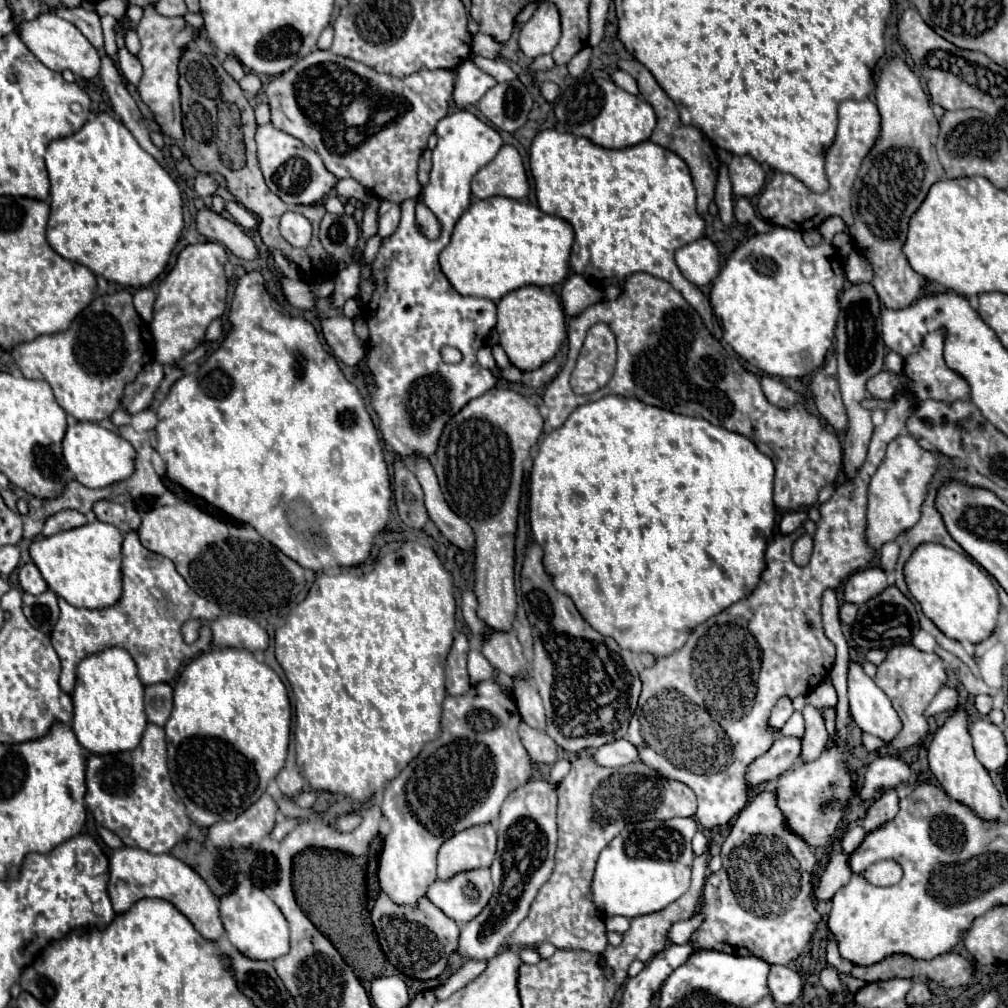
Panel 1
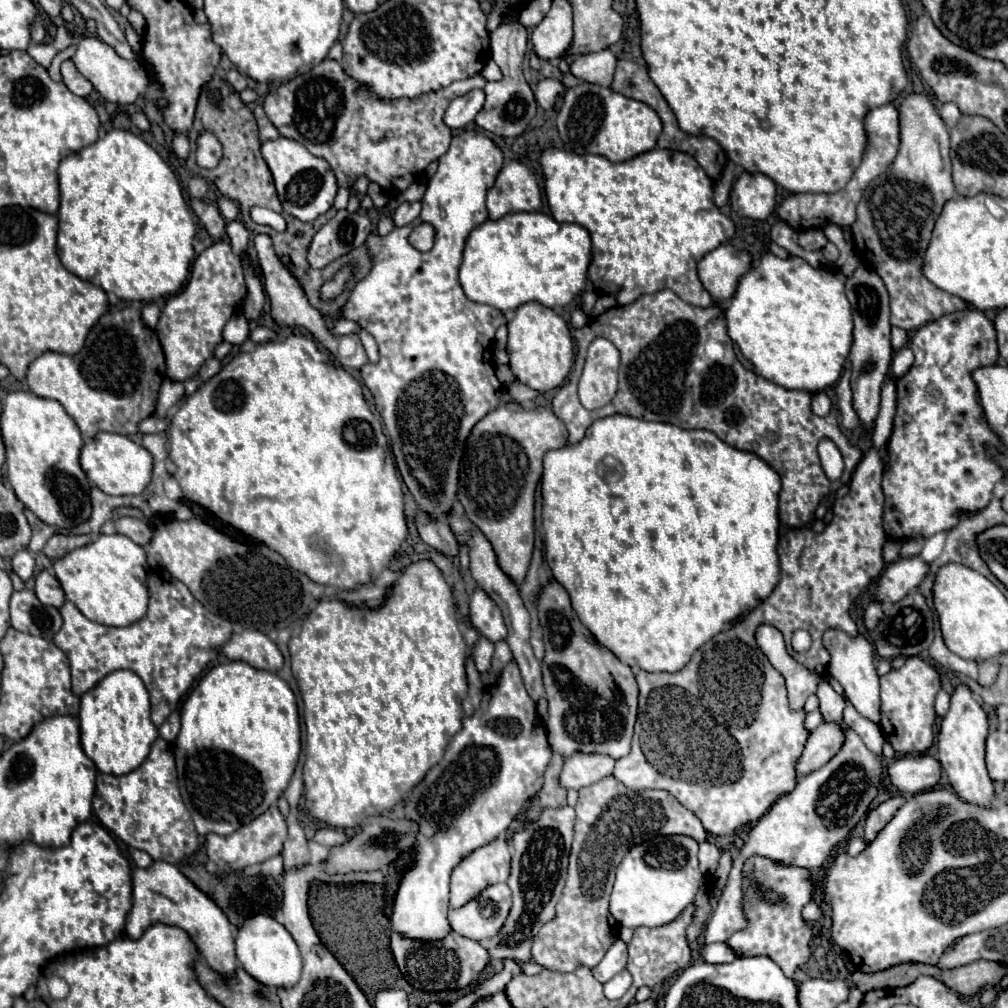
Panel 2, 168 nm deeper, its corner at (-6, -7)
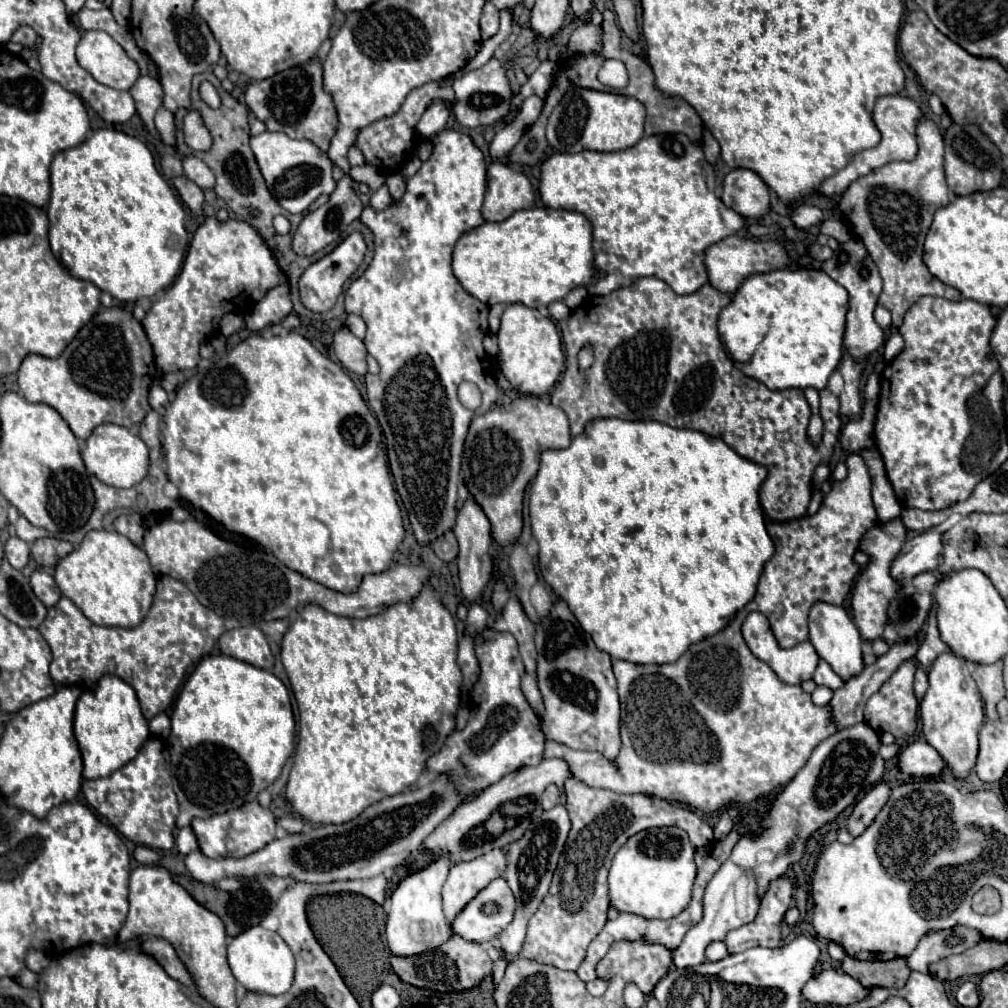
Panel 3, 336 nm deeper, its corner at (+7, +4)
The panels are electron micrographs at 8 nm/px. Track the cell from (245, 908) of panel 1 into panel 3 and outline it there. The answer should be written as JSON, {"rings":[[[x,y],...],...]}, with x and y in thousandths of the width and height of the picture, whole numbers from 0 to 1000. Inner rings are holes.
{"rings":[[[259,918],[241,924],[237,930],[229,932],[227,936],[227,957],[237,977],[245,983],[253,983],[257,987],[281,987],[289,979],[293,969],[293,951],[285,936],[275,928]]]}

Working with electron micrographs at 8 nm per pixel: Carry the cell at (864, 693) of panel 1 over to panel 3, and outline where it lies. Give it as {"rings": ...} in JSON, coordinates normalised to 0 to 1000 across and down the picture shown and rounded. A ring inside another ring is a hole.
{"rings":[[[811,596],[803,606],[803,636],[811,644],[813,652],[816,652],[826,662],[826,666],[838,676],[842,672],[852,670],[854,664],[858,662],[854,652],[854,630],[836,602]]]}

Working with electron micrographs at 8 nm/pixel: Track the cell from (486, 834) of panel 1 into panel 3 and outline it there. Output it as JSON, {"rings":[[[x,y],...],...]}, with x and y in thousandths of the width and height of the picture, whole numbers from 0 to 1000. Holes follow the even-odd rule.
{"rings":[[[489,842],[487,846],[469,854],[451,856],[439,880],[439,904],[443,916],[447,918],[447,914],[459,904],[459,898],[463,898],[463,894],[467,894],[475,884],[479,884],[499,866],[501,846],[497,842]]]}

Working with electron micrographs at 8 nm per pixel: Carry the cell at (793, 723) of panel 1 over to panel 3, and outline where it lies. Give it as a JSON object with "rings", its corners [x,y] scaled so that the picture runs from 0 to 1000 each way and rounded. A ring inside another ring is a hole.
{"rings":[[[813,680],[813,682],[807,686],[807,689],[805,689],[805,693],[807,693],[809,699],[820,699],[820,697],[824,695],[824,691],[826,691],[826,686],[820,684],[820,682],[816,682],[816,680]]]}

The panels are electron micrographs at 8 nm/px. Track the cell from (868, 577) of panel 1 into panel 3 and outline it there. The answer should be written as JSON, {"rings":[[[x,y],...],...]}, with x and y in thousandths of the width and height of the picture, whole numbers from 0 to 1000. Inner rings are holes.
{"rings":[[[920,525],[898,537],[896,547],[890,551],[884,563],[888,574],[904,576],[904,572],[924,566],[932,561],[936,549],[936,529],[930,525]]]}

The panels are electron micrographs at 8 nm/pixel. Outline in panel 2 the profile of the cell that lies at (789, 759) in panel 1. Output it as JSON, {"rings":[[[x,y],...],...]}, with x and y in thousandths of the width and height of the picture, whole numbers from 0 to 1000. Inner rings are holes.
{"rings":[[[813,718],[813,722],[804,726],[798,738],[798,746],[790,756],[790,770],[800,770],[817,760],[831,746],[835,736],[835,718]]]}

